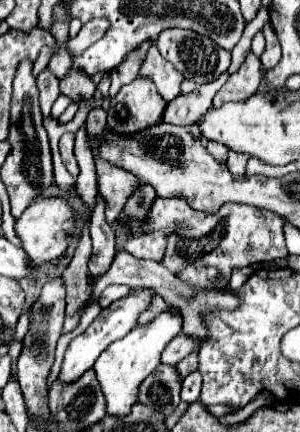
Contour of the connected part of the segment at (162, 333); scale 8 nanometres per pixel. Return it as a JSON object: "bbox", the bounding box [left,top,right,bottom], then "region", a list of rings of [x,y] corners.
{"bbox":[93,310,183,414],"region":[[[165,310],[159,316],[155,316],[149,324],[137,326],[137,328],[133,328],[133,332],[129,332],[121,340],[115,340],[97,358],[93,370],[105,392],[109,414],[129,412],[133,402],[137,402],[137,388],[139,388],[141,380],[145,380],[161,364],[161,354],[167,348],[169,340],[173,340],[181,332],[183,332],[183,314],[175,312],[175,310]]]}

